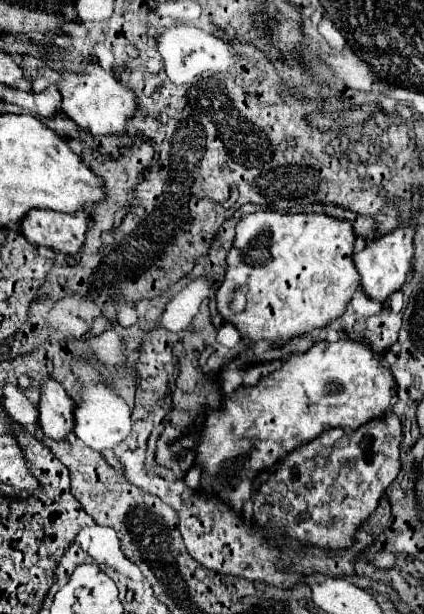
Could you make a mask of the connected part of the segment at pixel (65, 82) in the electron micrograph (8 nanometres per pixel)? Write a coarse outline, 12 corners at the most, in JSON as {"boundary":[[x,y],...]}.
{"boundary":[[24,56],[42,92],[56,84],[62,112],[94,136],[122,136],[134,92],[98,64],[56,72]]}

